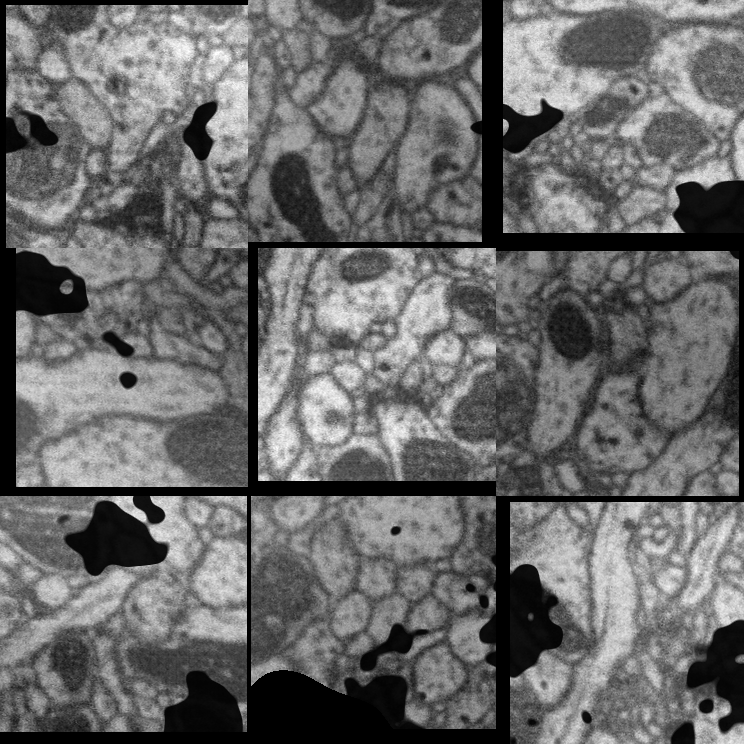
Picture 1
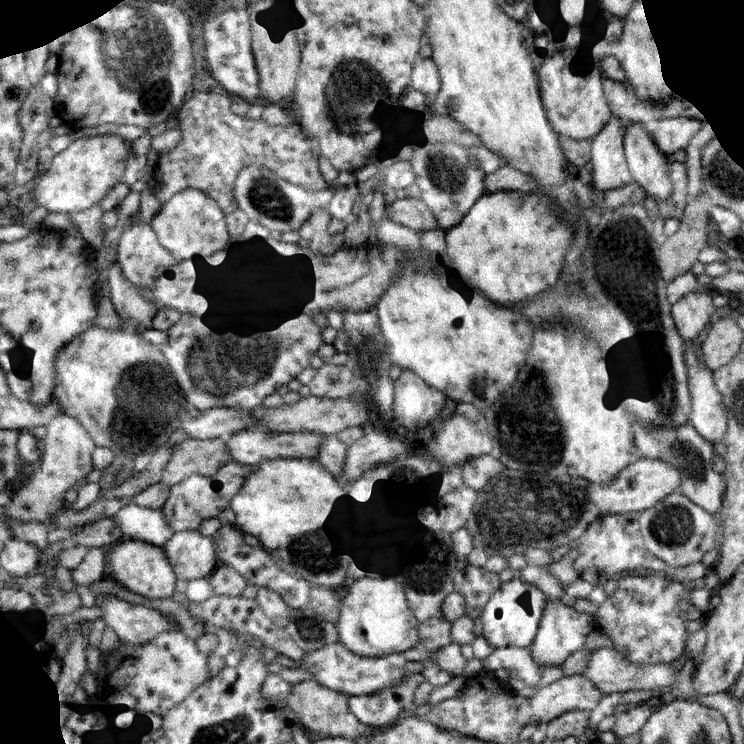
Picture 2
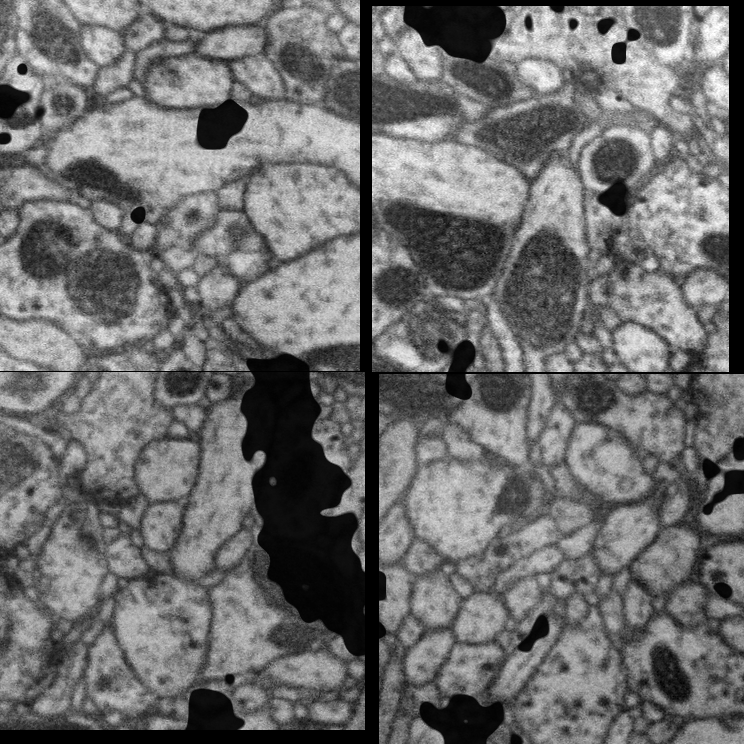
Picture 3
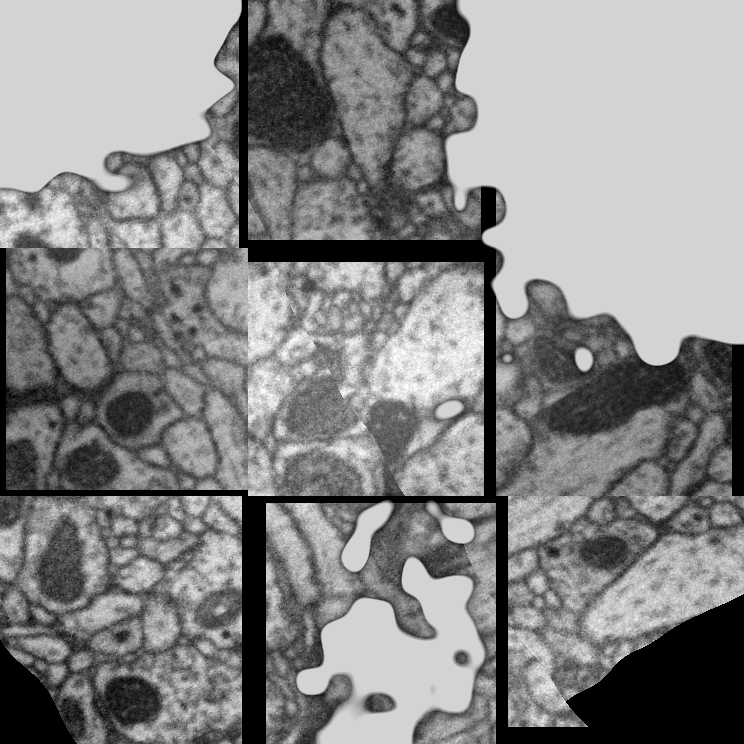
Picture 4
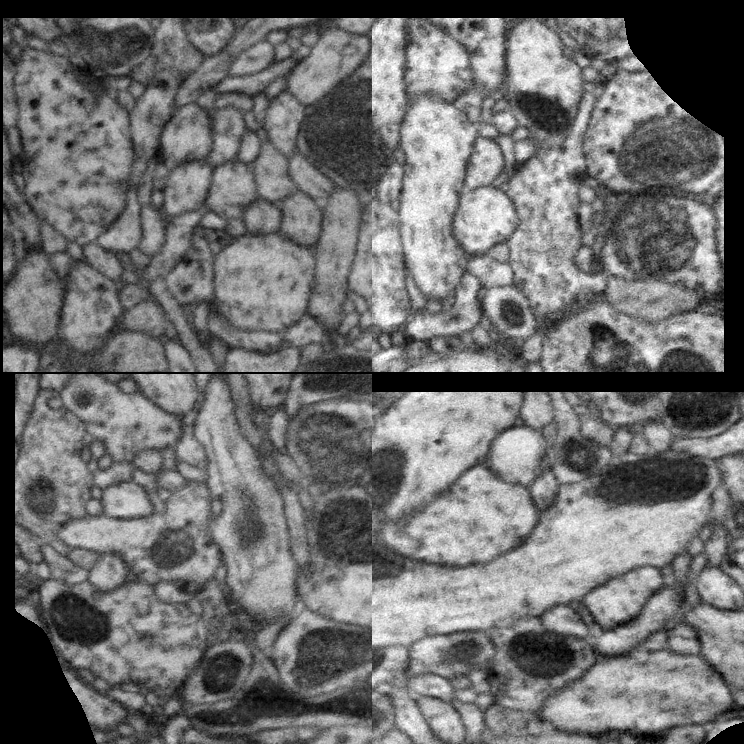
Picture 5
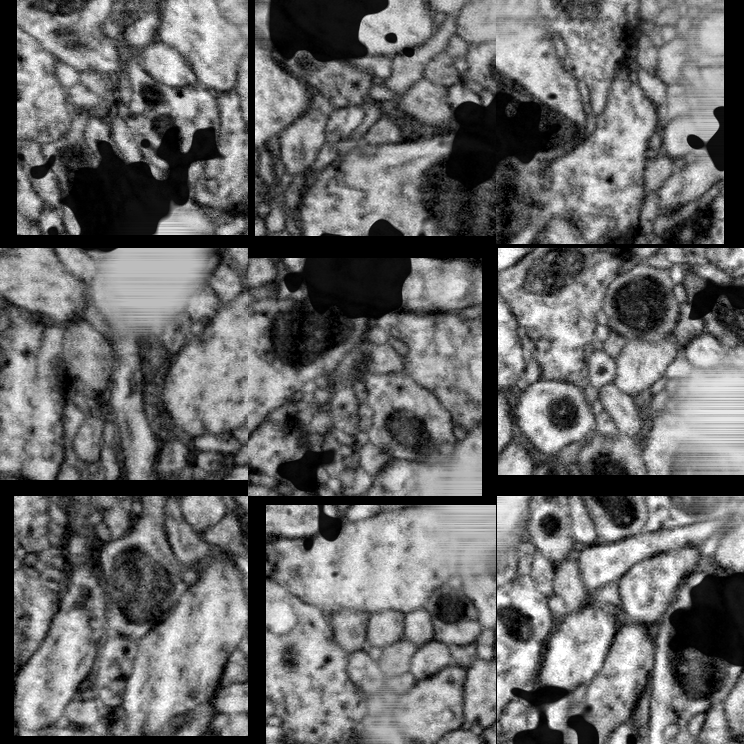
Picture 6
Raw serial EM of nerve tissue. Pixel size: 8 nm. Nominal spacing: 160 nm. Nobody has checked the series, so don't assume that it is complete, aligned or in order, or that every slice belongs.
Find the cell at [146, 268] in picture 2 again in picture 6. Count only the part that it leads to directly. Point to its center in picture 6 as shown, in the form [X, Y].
[203, 507]

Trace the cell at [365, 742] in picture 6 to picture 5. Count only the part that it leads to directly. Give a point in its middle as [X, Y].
[208, 29]

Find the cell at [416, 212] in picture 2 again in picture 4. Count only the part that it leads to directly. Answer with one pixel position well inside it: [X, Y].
[518, 328]

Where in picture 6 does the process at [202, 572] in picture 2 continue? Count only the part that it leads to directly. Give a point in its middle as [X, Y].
[487, 678]

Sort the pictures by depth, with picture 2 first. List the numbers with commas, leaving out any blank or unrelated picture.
2, 3, 5, 4, 1, 6

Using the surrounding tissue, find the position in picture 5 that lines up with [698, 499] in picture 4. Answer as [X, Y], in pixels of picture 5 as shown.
[649, 624]

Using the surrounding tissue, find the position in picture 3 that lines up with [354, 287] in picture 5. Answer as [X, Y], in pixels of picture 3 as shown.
[345, 460]

